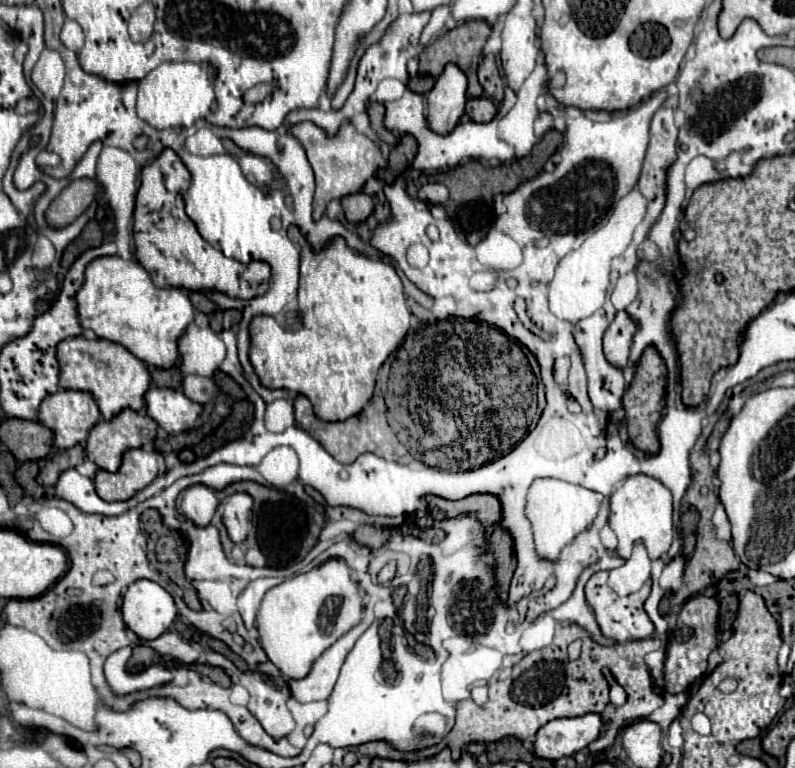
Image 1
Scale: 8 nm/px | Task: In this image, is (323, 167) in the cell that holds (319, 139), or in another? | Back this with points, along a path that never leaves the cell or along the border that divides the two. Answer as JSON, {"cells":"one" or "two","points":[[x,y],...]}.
{"cells":"one","points":[[321,153]]}

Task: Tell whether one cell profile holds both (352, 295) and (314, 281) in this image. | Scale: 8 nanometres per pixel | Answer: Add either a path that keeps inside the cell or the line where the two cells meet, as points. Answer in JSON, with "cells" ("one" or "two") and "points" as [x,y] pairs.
{"cells":"one","points":[[333,292]]}

